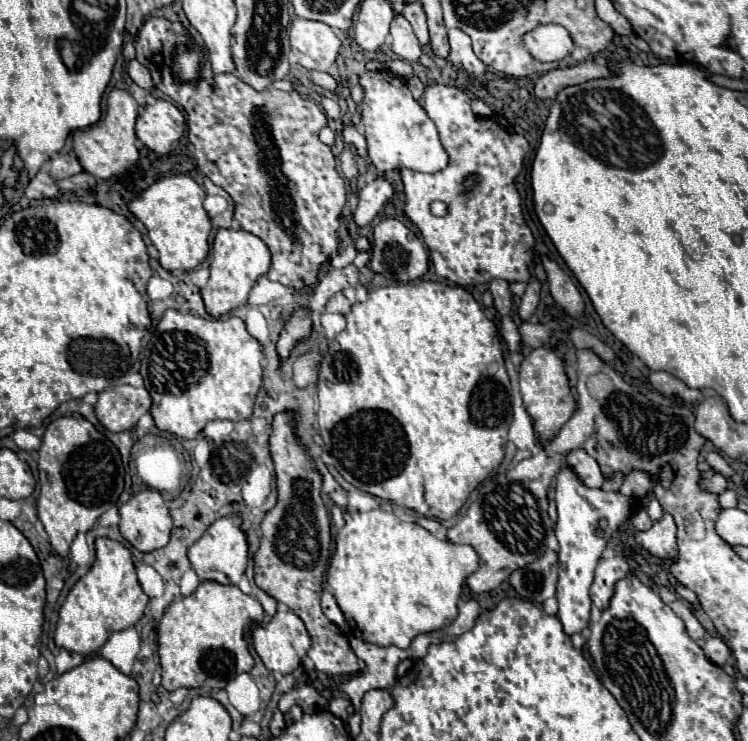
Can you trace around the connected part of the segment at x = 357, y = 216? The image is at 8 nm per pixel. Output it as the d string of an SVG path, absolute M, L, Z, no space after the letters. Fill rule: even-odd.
M376 178L376 180L368 182L360 190L358 208L354 212L354 222L358 226L370 224L374 220L374 216L384 208L384 204L392 198L392 194L394 194L394 184L388 182L386 178Z

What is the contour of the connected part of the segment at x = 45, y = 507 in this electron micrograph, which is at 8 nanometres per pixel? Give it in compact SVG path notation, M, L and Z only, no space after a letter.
M60 416L46 426L42 436L42 448L38 450L38 472L40 472L40 496L38 496L38 518L42 520L52 548L66 556L70 544L80 532L88 532L96 520L118 502L118 496L124 490L124 464L118 448L98 432L82 416Z

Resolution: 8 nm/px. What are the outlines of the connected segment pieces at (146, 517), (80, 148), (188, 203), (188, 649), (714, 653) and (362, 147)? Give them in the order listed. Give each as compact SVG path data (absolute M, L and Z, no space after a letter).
M142 490L120 508L120 532L140 552L164 548L170 538L172 518L160 492Z
M114 88L108 94L106 118L96 122L94 126L74 132L72 146L74 146L74 152L86 172L90 172L96 178L112 178L112 176L128 170L138 160L136 134L134 134L136 116L138 116L138 102L132 98L132 94L128 94L126 90Z
M174 174L160 178L148 190L144 190L138 198L130 202L130 210L138 220L148 228L148 236L152 244L160 252L160 264L166 270L190 270L206 260L208 256L208 236L212 230L210 218L202 206L206 192L200 184L196 184L190 176Z
M214 580L202 582L194 594L182 600L174 600L158 624L158 656L162 664L162 686L168 692L174 692L178 688L222 690L226 682L236 674L250 672L254 666L254 658L248 652L244 628L250 623L261 623L263 618L264 610L256 598L244 594L238 586L224 586Z
M712 636L712 638L704 640L702 650L704 650L706 658L712 660L714 664L718 664L718 666L724 666L724 664L728 662L728 658L730 658L730 650L728 650L728 646L726 646L724 640L718 638L718 636Z
M352 122L342 128L342 138L344 138L346 144L350 144L354 148L354 152L358 156L366 158L366 138L360 134L360 130Z

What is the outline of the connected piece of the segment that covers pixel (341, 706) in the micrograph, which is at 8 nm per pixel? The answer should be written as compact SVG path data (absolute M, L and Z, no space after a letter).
M336 698L330 702L330 712L342 720L348 718L348 706L350 706L350 700L348 698Z

